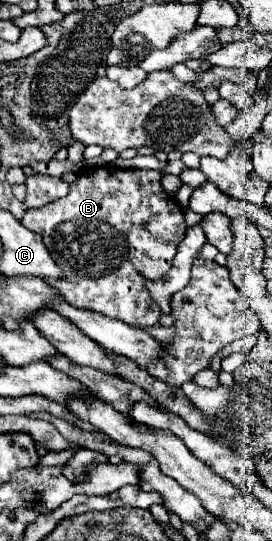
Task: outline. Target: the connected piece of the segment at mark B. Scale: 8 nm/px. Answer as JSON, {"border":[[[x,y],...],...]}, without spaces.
{"border":[[[115,166],[85,168],[69,186],[65,198],[25,212],[21,224],[43,236],[51,258],[55,258],[55,264],[67,274],[67,278],[59,278],[59,282],[51,282],[51,286],[55,286],[69,304],[83,310],[95,310],[109,318],[119,318],[135,328],[159,326],[161,308],[149,296],[145,280],[161,278],[171,268],[177,244],[187,232],[183,210],[173,196],[167,196],[161,178],[163,172],[159,170],[123,170]]]}

